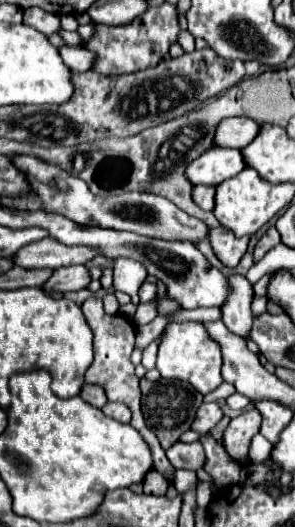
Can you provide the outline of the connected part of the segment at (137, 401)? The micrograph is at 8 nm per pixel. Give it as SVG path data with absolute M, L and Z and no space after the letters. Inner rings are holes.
M91 296L83 302L83 314L87 318L87 324L91 326L93 330L93 352L95 352L95 360L91 364L91 368L87 370L85 374L85 382L87 384L97 384L105 390L107 394L107 400L109 402L123 402L129 406L129 410L133 412L133 418L131 418L131 426L143 436L143 440L151 446L151 452L153 452L153 460L155 460L155 470L159 474L163 474L163 478L173 484L173 474L175 474L175 468L171 466L171 462L167 460L165 456L165 450L159 446L159 440L157 436L145 426L145 418L143 418L143 412L141 412L141 390L139 390L139 378L135 376L135 366L131 364L131 352L135 348L135 334L137 334L137 328L135 328L135 322L129 320L127 316L123 314L105 314L103 310L103 302L99 296Z

